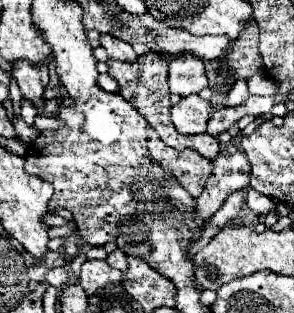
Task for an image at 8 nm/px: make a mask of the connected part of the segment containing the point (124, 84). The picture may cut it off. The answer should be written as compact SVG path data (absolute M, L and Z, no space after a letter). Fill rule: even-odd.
M147 52L143 56L139 56L135 62L121 62L121 60L107 60L109 66L109 76L113 76L119 82L117 92L129 100L143 116L145 120L157 130L159 138L163 142L167 142L167 146L183 150L183 148L191 148L197 150L201 156L205 158L215 158L215 152L219 152L219 140L215 140L213 136L207 134L197 134L197 136L181 136L173 122L171 122L171 114L169 114L169 86L167 86L167 60L155 52Z

